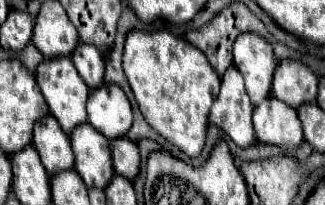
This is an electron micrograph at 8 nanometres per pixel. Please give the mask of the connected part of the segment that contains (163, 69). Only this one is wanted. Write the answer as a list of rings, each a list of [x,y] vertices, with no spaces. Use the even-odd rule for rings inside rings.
[[[132,29],[126,35],[126,43],[124,43],[124,73],[134,91],[140,113],[144,115],[148,125],[188,157],[198,157],[204,147],[208,111],[220,89],[220,77],[210,67],[206,55],[202,55],[202,51],[198,51],[198,47],[194,47],[185,38],[176,36],[170,31],[144,33]]]

